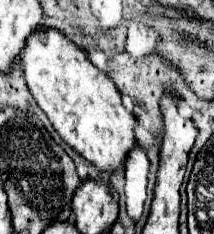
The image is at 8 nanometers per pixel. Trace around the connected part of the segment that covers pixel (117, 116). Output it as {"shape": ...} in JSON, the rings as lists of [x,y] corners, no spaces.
{"shape":[[[37,30],[27,38],[27,46],[21,54],[21,66],[25,72],[27,86],[39,104],[39,108],[47,114],[53,128],[59,132],[59,136],[87,162],[97,166],[101,172],[113,172],[125,166],[129,152],[135,148],[135,116],[121,104],[121,92],[111,82],[107,74],[103,74],[99,68],[95,68],[85,52],[77,48],[69,38],[65,38],[59,30]]]}

